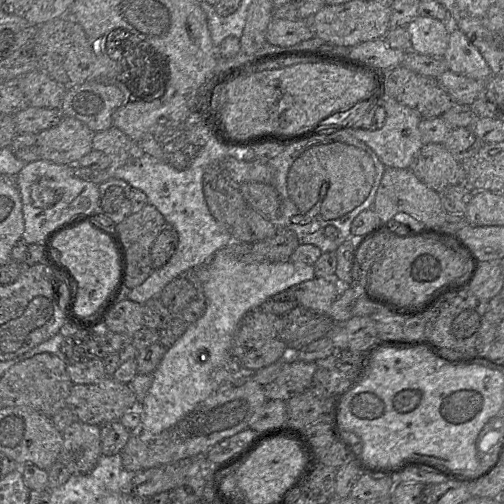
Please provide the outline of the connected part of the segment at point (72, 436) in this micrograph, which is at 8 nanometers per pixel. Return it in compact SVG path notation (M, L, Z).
M74 421L62 432L63 444L58 461L67 467L71 474L87 474L93 470L101 456L100 426Z

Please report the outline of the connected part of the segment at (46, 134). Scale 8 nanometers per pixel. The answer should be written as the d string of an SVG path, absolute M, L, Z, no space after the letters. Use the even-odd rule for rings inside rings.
M63 117L61 121L37 134L39 158L59 165L77 165L92 149L94 132L83 122L73 117Z

